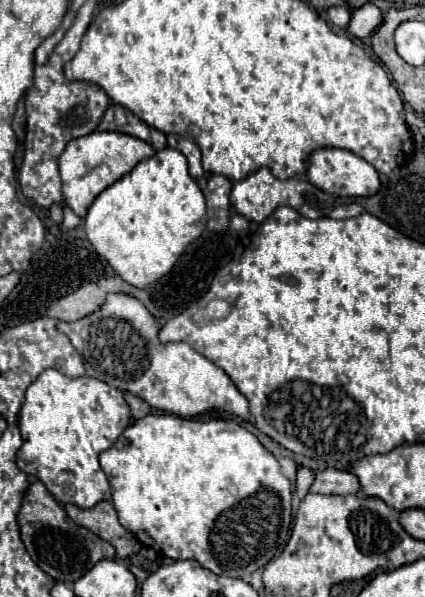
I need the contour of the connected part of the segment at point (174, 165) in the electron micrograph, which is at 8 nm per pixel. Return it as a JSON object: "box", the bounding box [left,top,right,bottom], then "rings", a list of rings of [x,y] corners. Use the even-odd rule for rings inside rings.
{"box":[85,147,205,287],"rings":[[[171,147],[141,161],[131,173],[105,189],[85,217],[85,233],[95,251],[135,287],[147,287],[167,275],[205,225],[205,197],[189,175],[185,155]]]}

